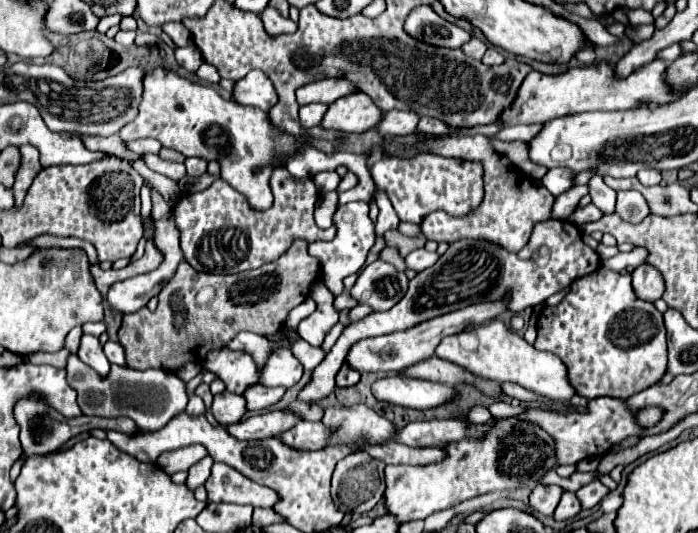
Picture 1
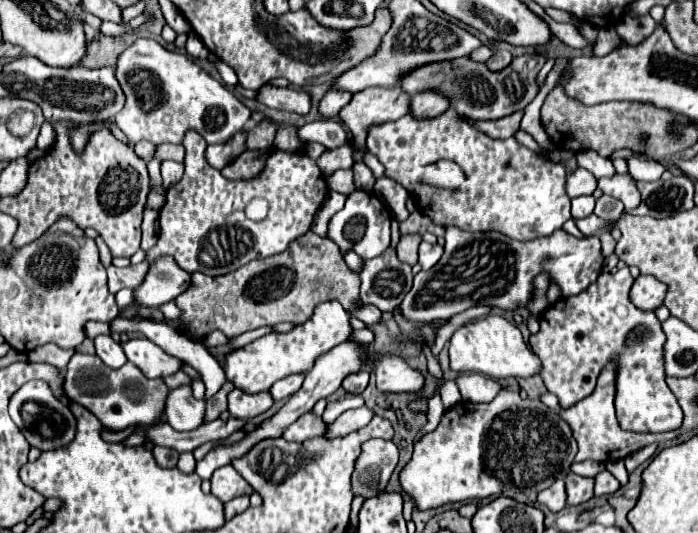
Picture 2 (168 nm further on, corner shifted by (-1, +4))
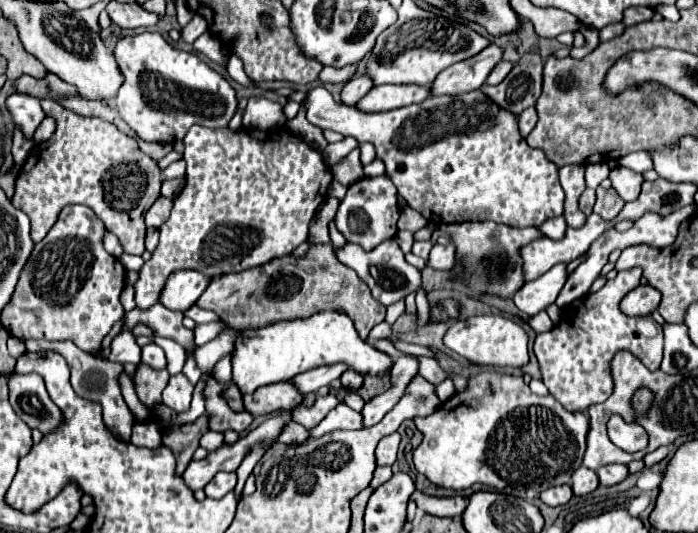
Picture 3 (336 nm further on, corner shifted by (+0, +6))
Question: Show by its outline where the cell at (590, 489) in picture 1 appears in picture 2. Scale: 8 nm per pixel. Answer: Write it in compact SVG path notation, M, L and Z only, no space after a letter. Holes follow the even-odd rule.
M600 472L596 474L596 486L594 486L594 496L610 496L620 488L618 480L610 472Z

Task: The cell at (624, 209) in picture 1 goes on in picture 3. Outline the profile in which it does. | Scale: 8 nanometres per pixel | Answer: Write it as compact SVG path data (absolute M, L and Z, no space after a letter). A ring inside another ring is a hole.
M613 168L611 170L611 182L613 188L617 190L617 194L625 200L625 202L633 202L639 196L639 188L643 184L643 176L629 170L629 168Z

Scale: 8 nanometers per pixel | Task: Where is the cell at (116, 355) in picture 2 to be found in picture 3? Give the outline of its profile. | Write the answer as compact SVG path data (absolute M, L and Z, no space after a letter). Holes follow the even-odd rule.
M127 328L123 330L111 344L111 354L109 354L111 362L131 362L131 364L139 364L141 362L141 346L135 342L133 332Z

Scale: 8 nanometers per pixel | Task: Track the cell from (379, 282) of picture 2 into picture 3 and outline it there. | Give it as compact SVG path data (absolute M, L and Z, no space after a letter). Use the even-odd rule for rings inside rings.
M395 238L385 240L383 244L379 244L377 248L369 250L369 252L365 252L359 244L347 242L343 248L335 248L335 256L345 266L353 268L357 272L357 276L371 288L373 298L379 300L385 306L395 304L403 296L407 296L407 294L411 294L411 292L421 288L421 272L405 262L405 256L403 256L403 252L401 252L401 248L399 248Z

